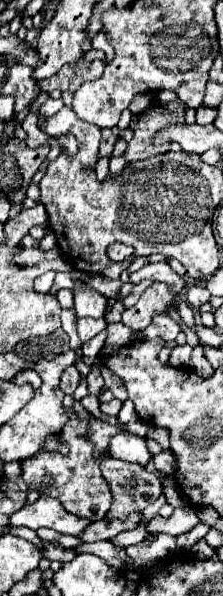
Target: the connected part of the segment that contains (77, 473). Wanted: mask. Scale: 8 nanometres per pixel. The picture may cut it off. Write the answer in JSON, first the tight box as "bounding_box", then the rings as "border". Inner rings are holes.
{"bounding_box":[22,407,112,521],"border":[[[64,407],[64,413],[68,415],[68,423],[64,425],[62,433],[56,437],[58,445],[66,445],[70,451],[66,455],[56,451],[38,451],[34,457],[24,459],[22,465],[22,477],[30,485],[30,491],[38,491],[38,495],[54,497],[58,499],[68,513],[74,513],[76,517],[98,521],[104,519],[108,507],[112,505],[112,493],[108,481],[102,477],[100,465],[108,457],[108,453],[94,455],[94,443],[88,439],[88,421],[78,419],[74,409]],[[52,477],[50,485],[44,485],[44,479]]]}

